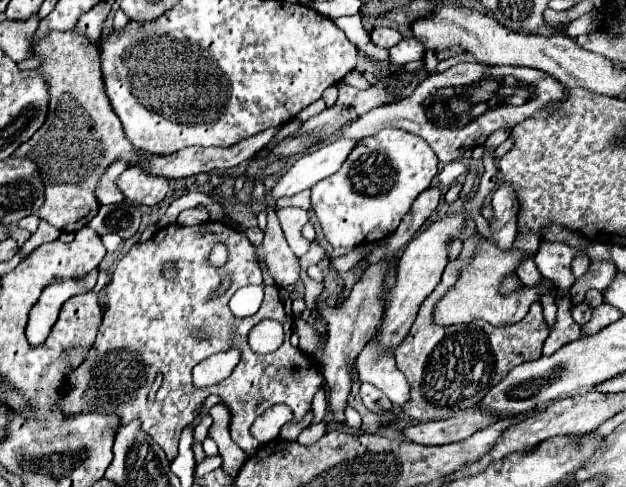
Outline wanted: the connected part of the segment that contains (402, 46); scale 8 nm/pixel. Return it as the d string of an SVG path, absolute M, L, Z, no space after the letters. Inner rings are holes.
M415 37L401 39L399 45L395 45L395 47L389 49L389 55L391 55L391 61L405 65L405 63L421 61L423 55L425 55L425 47Z

